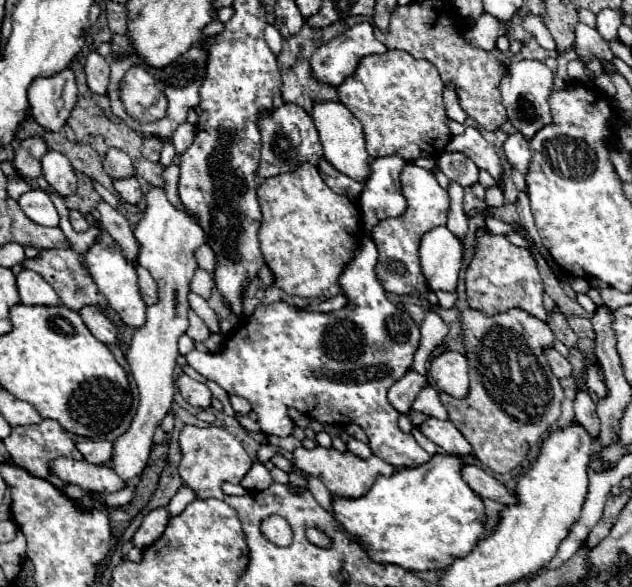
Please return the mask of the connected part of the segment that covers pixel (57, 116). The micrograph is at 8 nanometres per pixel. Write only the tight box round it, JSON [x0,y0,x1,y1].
[28,68,76,132]

